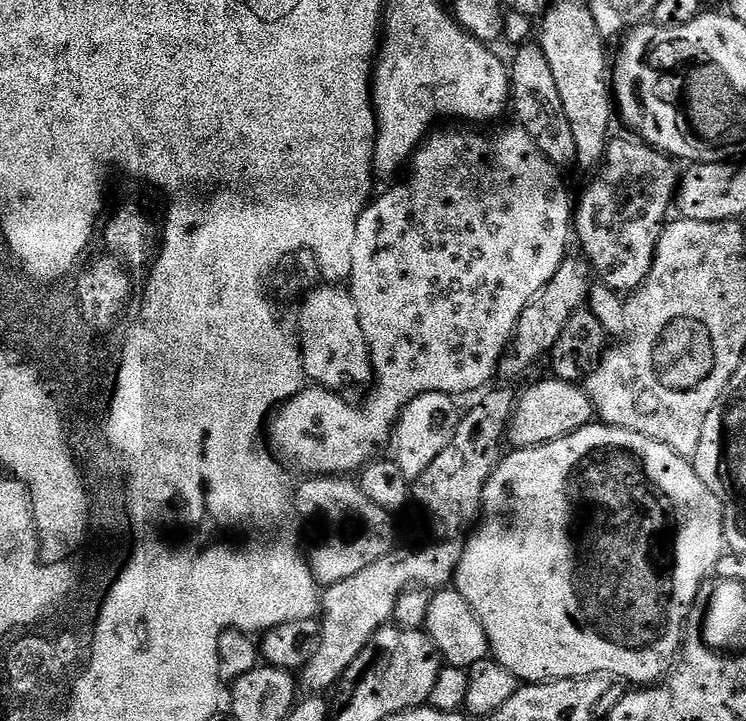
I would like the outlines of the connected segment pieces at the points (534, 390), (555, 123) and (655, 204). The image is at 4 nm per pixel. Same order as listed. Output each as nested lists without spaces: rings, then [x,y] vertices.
[[[555,378],[547,379],[540,380],[537,384],[530,385],[524,393],[519,393],[506,429],[507,443],[512,444],[513,449],[542,446],[593,423],[592,403],[580,384],[571,384]]]
[[[537,43],[523,44],[516,51],[516,58],[510,64],[510,108],[516,111],[515,123],[530,134],[534,146],[549,164],[572,164],[576,159],[573,131],[566,120],[565,107],[550,63]]]
[[[624,138],[611,139],[590,184],[579,196],[574,208],[574,234],[578,236],[583,257],[589,263],[597,281],[617,294],[630,294],[639,288],[653,266],[657,242],[660,241],[667,214],[672,210],[678,190],[679,175],[671,168],[671,159],[651,145]]]

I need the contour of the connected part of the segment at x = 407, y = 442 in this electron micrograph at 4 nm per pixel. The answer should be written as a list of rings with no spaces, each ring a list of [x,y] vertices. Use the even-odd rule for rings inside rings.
[[[431,392],[414,398],[405,406],[390,441],[391,451],[396,451],[395,462],[405,481],[417,480],[430,467],[430,462],[450,446],[450,438],[454,438],[454,430],[458,430],[462,415],[462,408],[452,400],[455,399],[449,393]]]

